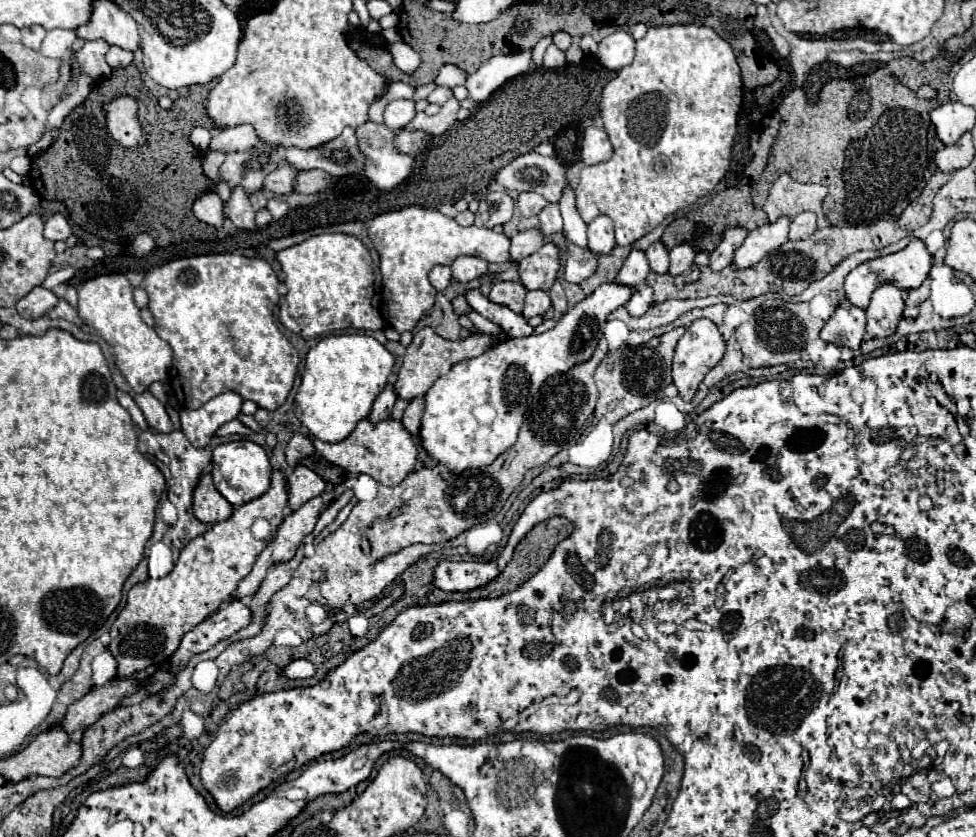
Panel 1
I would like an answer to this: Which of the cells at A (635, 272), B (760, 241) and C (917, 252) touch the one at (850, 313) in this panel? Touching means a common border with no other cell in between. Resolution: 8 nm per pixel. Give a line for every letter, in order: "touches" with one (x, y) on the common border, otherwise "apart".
A: apart
B: apart
C: touches (856, 306)

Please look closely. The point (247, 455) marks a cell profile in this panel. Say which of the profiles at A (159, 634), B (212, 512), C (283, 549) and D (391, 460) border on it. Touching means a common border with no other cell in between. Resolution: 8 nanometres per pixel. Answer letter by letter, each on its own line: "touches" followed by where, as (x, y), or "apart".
A: touches (261, 494)
B: touches (220, 492)
C: apart
D: apart

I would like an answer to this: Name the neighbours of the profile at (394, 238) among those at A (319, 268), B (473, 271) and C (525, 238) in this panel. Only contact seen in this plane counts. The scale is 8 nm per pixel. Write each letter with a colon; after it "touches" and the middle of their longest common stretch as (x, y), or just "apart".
A: touches (380, 315)
B: touches (470, 255)
C: touches (508, 251)

